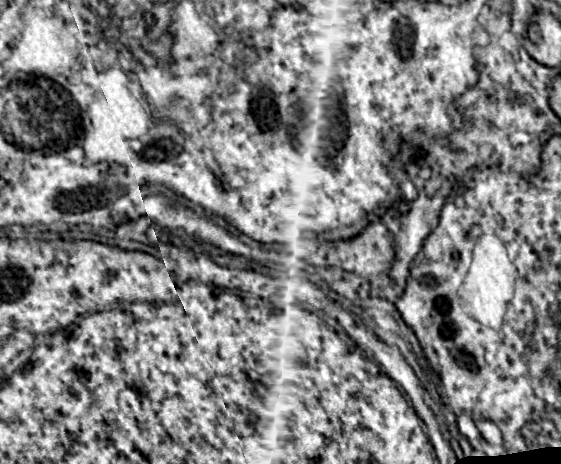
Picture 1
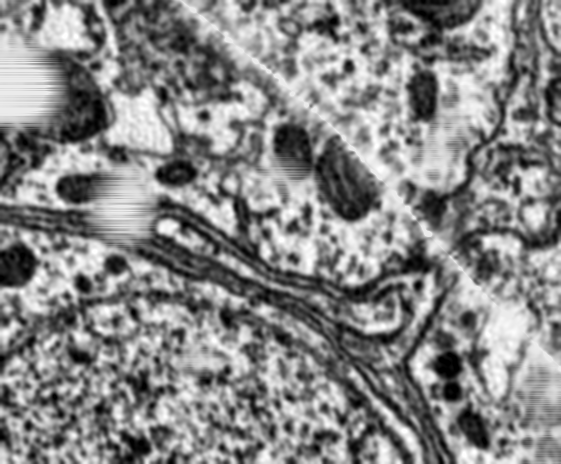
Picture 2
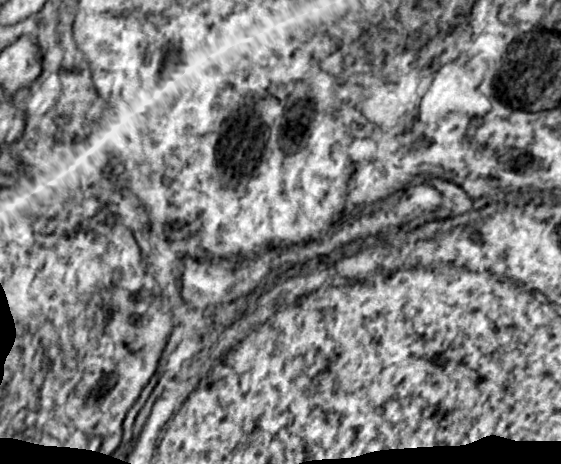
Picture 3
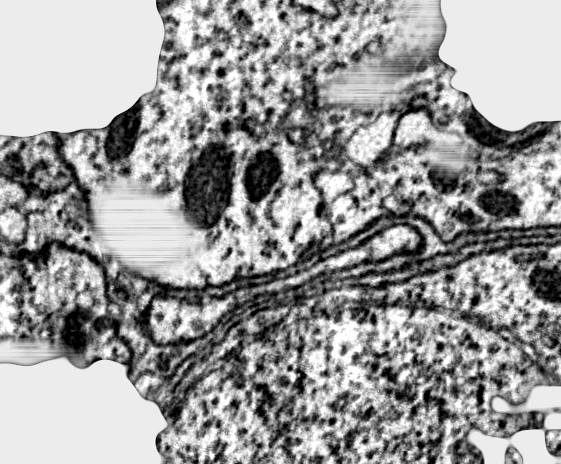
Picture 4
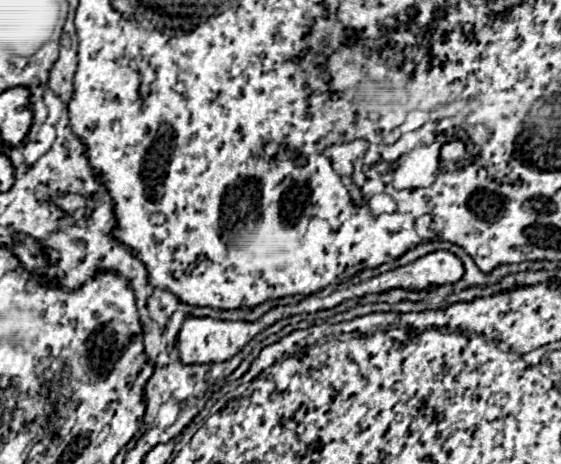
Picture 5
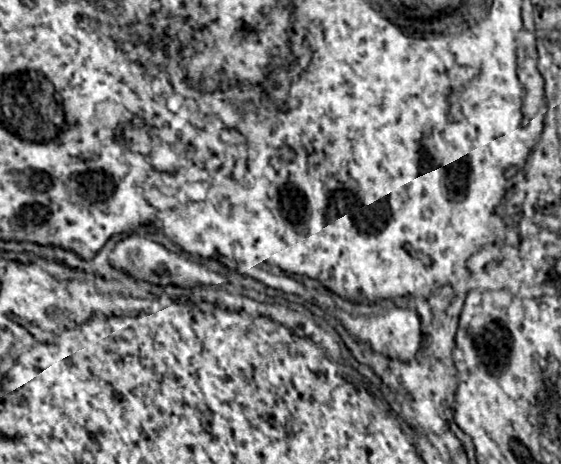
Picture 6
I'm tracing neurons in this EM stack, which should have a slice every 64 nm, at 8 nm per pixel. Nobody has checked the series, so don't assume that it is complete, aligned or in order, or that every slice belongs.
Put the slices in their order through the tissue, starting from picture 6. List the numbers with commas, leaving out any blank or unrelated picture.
6, 5, 4, 3, 2, 1

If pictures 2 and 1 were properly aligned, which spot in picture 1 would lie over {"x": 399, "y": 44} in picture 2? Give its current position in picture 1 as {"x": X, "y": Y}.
{"x": 376, "y": 0}

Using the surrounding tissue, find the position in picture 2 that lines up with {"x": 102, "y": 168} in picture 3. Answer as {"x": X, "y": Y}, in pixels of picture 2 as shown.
{"x": 474, "y": 205}

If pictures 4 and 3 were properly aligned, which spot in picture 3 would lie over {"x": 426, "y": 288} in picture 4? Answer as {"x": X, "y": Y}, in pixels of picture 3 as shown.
{"x": 459, "y": 253}

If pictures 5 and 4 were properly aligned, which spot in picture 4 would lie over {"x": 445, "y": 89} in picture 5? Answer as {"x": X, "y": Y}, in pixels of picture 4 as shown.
{"x": 406, "y": 67}

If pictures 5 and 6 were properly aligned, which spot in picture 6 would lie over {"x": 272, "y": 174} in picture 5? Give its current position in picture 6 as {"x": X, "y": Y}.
{"x": 314, "y": 170}

